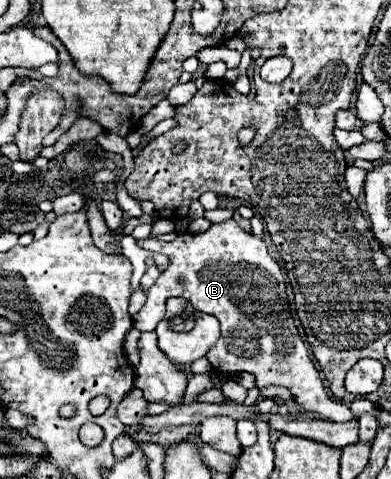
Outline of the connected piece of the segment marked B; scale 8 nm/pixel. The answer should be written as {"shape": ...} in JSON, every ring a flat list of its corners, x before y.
{"shape":[[230,219,210,225,204,233,178,235,170,243,158,239,140,239,136,243,142,249,164,253,170,259,168,269,148,289,146,305,132,317,136,329,152,331,164,317,166,299,186,297,198,311,210,313,220,321,222,337,206,357,222,375,248,371,256,375,258,387,282,385,290,389,292,395,294,375,320,375,294,325,284,273,260,237,244,233,238,223]]}

